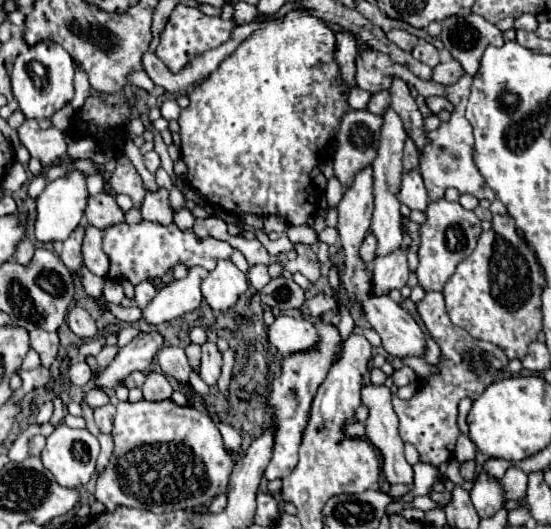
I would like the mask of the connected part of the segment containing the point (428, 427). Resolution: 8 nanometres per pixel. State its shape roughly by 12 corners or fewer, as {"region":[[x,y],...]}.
{"region":[[441,292],[417,310],[441,372],[393,398],[401,440],[421,462],[451,458],[459,400],[497,380],[501,348],[453,326]]}

